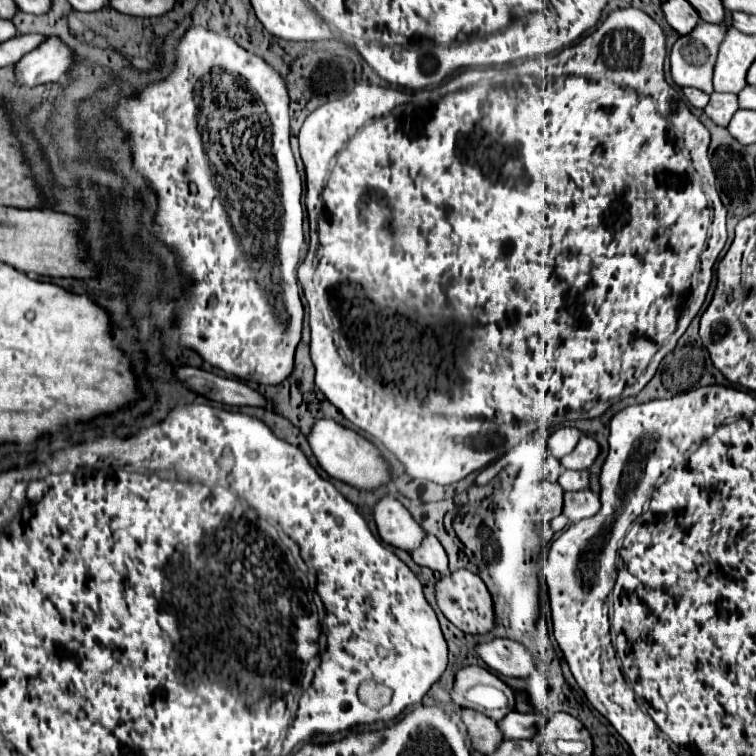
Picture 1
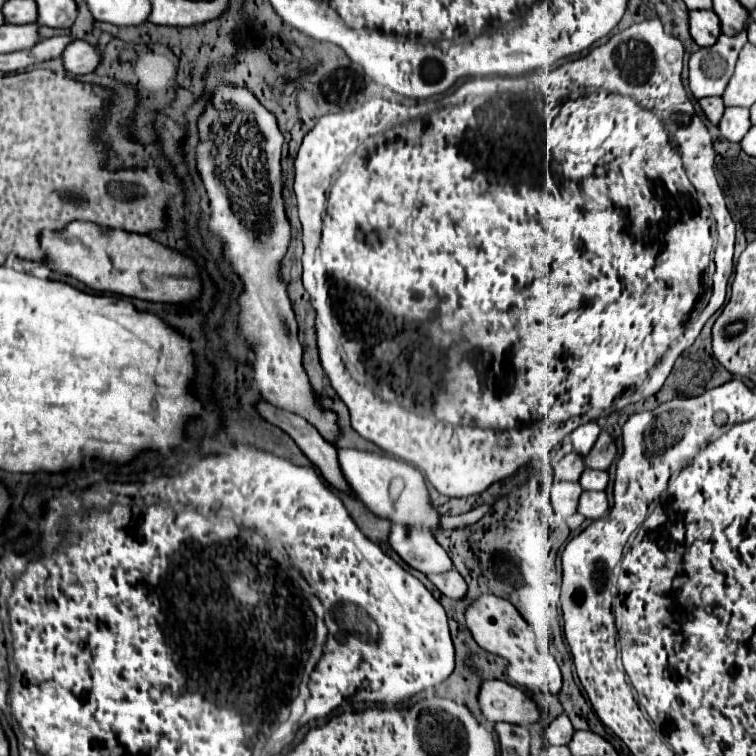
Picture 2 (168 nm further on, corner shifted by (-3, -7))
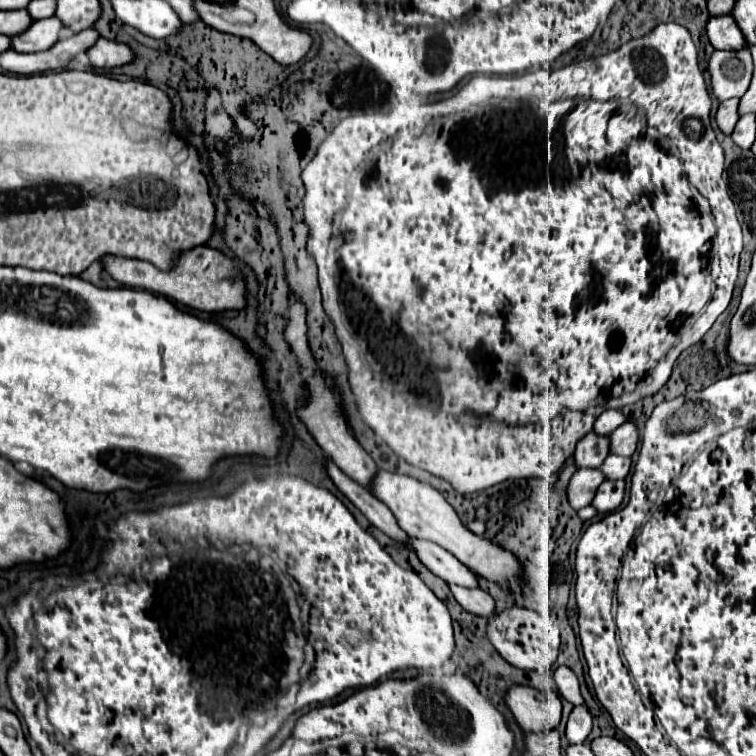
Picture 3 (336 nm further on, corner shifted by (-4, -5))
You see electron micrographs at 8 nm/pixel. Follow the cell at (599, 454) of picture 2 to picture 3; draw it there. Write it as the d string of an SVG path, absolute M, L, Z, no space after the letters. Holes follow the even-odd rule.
M626 422L622 424L618 430L614 430L614 434L610 434L610 450L614 454L622 454L622 456L632 456L636 452L636 444L638 444L638 428L634 422Z

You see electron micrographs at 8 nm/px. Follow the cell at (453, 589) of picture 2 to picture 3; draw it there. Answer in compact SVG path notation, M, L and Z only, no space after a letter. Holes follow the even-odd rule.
M454 584L450 586L450 590L452 590L454 598L458 600L458 604L460 604L466 612L470 612L470 614L474 614L474 616L484 616L484 618L488 618L488 620L492 620L492 618L496 616L494 598L492 598L488 592L484 592L484 590L480 590L480 588L470 590L470 588L462 588L462 586L454 586Z

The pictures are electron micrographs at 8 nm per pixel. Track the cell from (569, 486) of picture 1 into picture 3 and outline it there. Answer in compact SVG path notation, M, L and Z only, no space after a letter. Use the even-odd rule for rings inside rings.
M610 454L610 458L606 458L606 462L600 466L600 470L606 474L606 478L626 478L632 466L632 458L626 456L618 456L618 454Z

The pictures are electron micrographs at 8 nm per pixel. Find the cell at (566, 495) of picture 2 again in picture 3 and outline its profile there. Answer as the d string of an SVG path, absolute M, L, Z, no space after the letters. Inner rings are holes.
M580 468L570 484L568 484L568 500L574 510L580 510L588 506L598 490L598 486L604 482L604 474L598 468Z

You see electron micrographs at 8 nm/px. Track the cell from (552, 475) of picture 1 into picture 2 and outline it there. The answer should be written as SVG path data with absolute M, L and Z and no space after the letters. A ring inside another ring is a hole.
M567 454L557 466L555 466L555 480L567 480L567 482L577 482L581 472L585 470L583 466L583 456L577 454Z

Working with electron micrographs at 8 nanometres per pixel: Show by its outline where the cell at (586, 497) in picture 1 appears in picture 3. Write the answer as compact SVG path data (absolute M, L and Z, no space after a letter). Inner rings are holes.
M606 480L598 488L598 494L594 496L592 506L602 514L614 512L616 508L620 508L624 494L626 494L626 482L624 480Z

